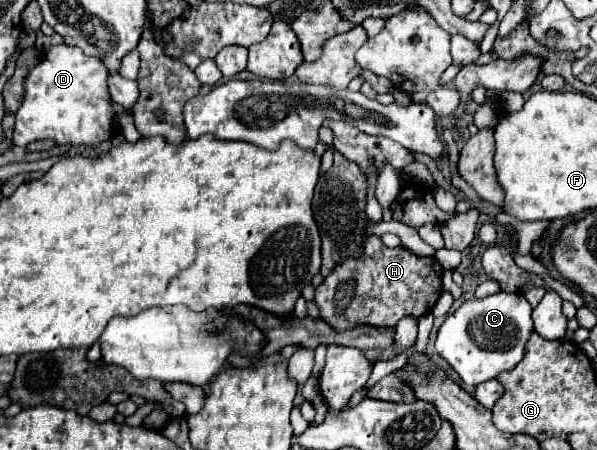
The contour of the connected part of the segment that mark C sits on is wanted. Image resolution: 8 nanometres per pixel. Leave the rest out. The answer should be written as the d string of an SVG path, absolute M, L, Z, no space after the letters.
M496 293L484 299L464 301L440 325L434 347L442 359L460 375L466 385L498 377L498 373L512 369L524 353L528 335L532 333L532 307L522 293Z

